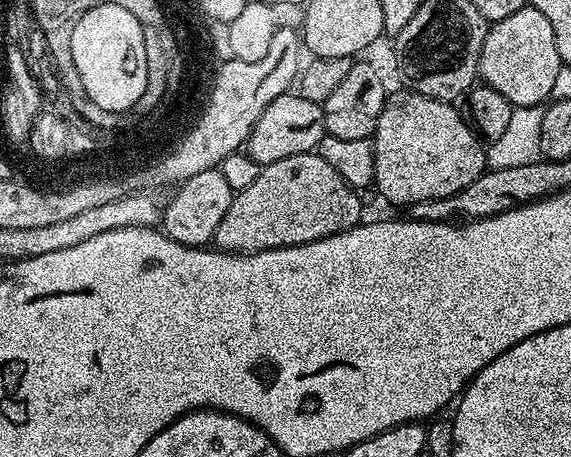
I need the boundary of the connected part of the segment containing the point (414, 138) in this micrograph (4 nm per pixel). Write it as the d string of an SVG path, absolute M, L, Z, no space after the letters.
M402 91L403 93L392 92L387 98L385 107L381 111L381 119L377 119L377 127L373 134L373 144L375 146L375 183L373 186L374 192L379 192L387 201L392 201L395 205L404 205L410 207L428 201L429 199L441 199L453 195L457 191L461 191L465 187L469 187L469 183L473 183L473 179L477 179L485 172L487 163L487 154L485 152L484 142L481 140L478 133L469 124L468 118L455 110L456 106L449 101L438 101L432 97L426 97L414 91Z

